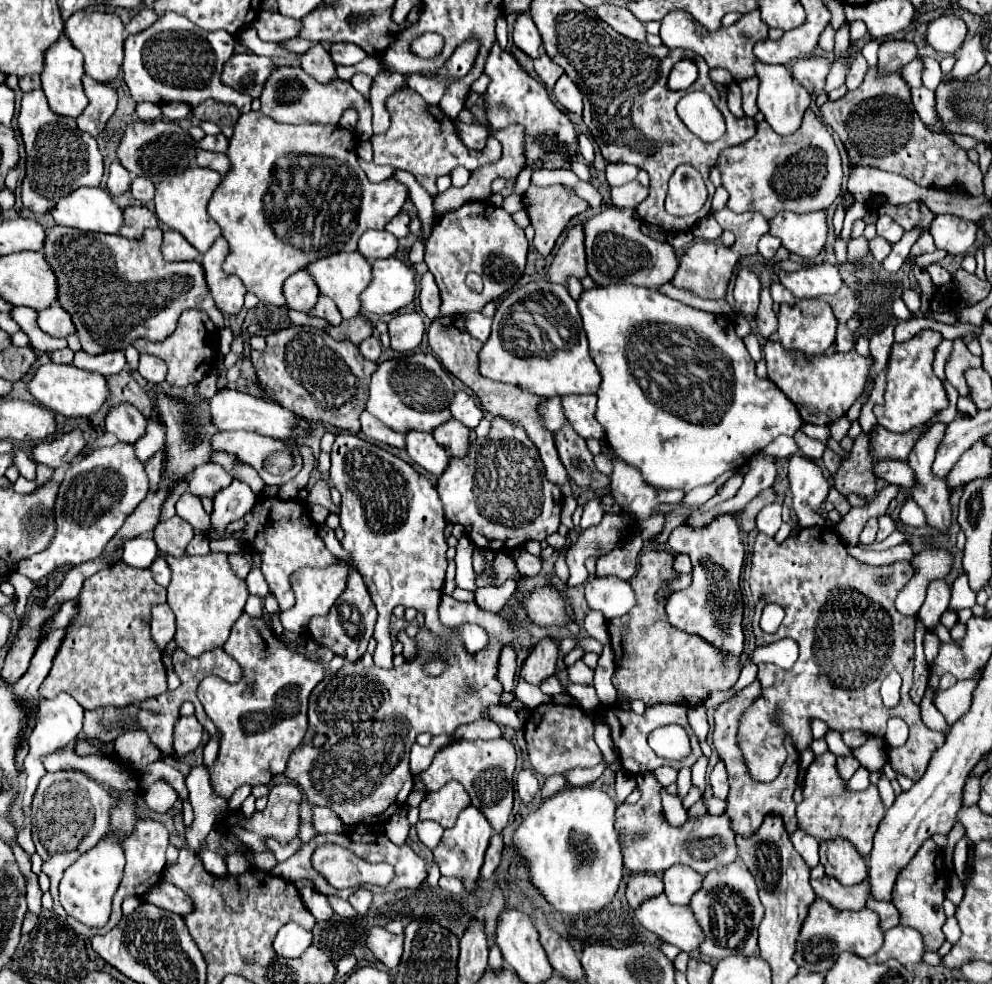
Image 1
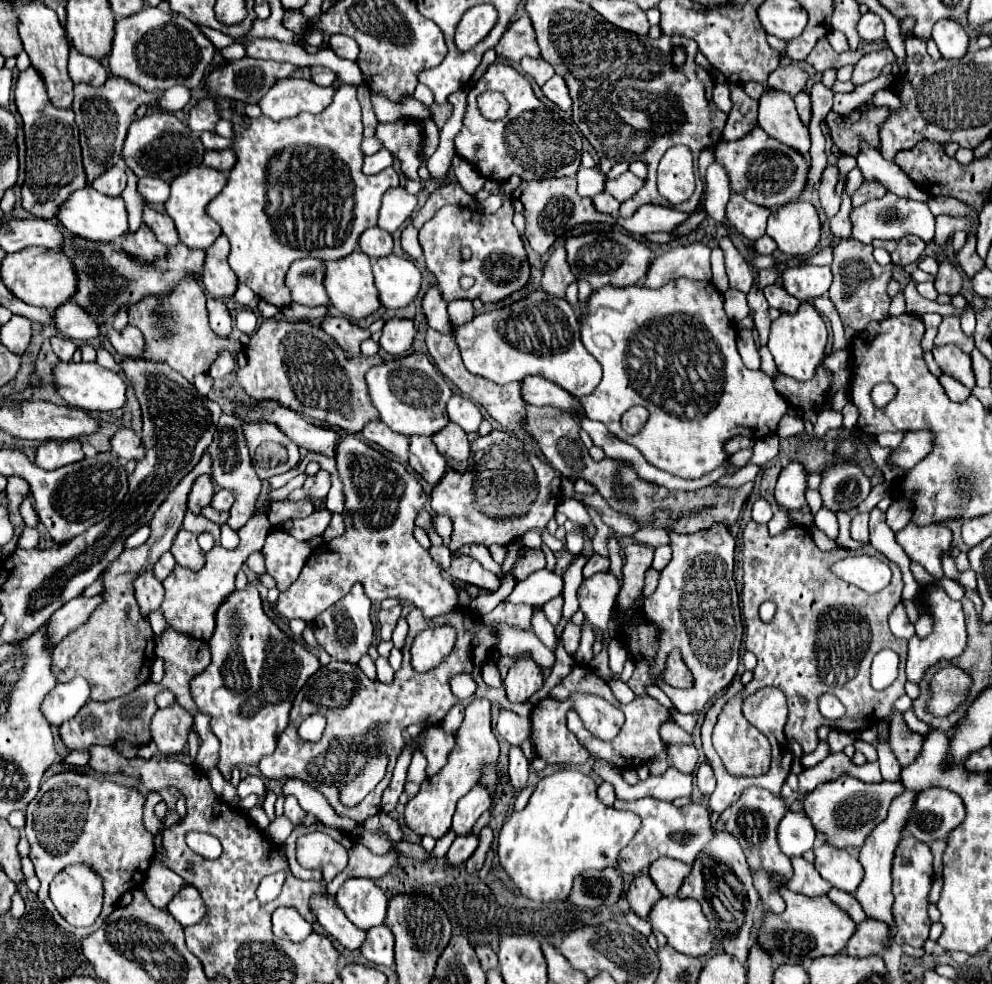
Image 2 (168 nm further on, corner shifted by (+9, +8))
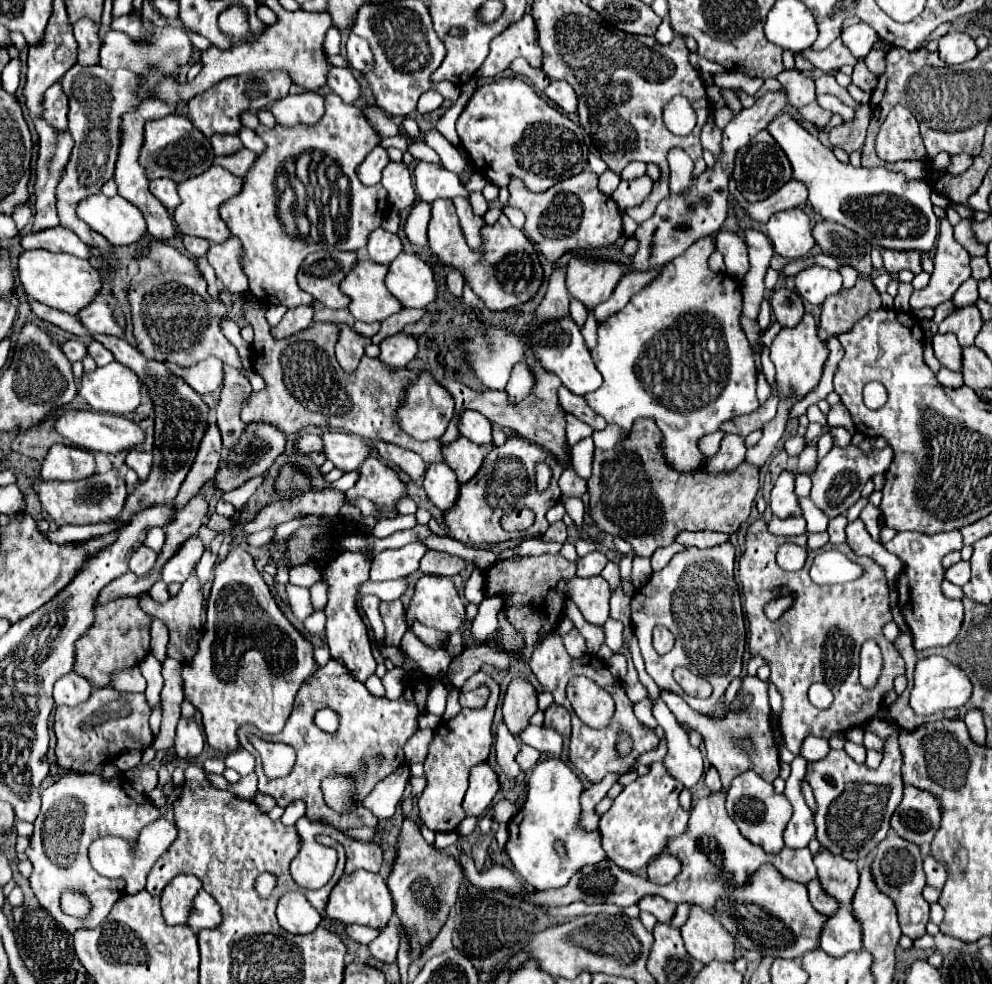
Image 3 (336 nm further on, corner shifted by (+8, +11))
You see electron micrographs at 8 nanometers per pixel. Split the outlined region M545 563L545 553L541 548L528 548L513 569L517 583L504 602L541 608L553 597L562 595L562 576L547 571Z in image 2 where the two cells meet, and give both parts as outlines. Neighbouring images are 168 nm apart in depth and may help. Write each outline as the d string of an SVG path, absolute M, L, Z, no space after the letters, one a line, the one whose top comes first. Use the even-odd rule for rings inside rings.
M528 548L523 557L519 559L519 563L515 565L515 569L513 569L513 578L515 577L516 582L525 580L531 573L545 568L545 563L545 553L543 553L541 548Z
M543 568L531 573L525 580L518 581L504 602L541 608L553 597L562 595L563 583L561 575Z

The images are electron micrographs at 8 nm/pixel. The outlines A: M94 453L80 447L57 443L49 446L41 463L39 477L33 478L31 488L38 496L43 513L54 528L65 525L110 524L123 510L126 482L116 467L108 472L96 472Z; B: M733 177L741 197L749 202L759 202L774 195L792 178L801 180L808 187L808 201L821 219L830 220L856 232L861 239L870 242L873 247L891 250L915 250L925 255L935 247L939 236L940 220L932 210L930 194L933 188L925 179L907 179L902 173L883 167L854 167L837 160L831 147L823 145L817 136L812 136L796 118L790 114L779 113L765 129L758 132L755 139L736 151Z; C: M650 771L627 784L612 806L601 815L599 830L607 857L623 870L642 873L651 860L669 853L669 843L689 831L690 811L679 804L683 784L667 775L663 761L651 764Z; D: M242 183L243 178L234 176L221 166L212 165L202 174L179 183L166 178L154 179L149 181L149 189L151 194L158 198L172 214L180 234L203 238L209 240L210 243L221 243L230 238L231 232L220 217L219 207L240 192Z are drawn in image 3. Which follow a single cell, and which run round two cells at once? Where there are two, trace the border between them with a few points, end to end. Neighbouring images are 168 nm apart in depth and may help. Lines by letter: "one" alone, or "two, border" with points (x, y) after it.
A: two, border (94, 470), (90, 475), (79, 479), (64, 480), (38, 477)
B: two, border (765, 128), (785, 154), (791, 166), (793, 176)
C: one
D: two, border (177, 183), (176, 190), (180, 202), (172, 213)

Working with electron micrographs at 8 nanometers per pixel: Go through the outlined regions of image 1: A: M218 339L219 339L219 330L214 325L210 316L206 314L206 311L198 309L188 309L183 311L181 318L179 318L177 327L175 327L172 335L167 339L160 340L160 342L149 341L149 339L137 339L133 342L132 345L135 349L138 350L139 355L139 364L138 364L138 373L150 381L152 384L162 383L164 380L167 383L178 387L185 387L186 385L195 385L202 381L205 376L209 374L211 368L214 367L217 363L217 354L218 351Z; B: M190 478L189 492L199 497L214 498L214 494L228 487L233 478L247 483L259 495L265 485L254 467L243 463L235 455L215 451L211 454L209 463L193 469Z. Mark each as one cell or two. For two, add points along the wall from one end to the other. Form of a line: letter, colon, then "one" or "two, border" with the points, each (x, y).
A: two, border (140, 354), (157, 355), (165, 363), (165, 379)
B: two, border (210, 461), (219, 464), (232, 478)

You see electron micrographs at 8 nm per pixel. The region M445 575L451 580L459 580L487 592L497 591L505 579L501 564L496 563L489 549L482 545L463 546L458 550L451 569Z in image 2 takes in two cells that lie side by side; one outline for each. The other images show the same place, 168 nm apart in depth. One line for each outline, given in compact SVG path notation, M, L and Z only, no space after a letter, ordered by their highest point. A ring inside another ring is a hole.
M482 545L463 546L454 557L459 558L459 556L463 555L476 559L476 561L484 567L484 570L494 573L494 575L499 578L499 582L503 583L505 572L502 571L501 564L496 563L495 560L491 558L487 547Z
M467 555L454 557L451 569L447 570L445 575L451 580L459 580L487 592L497 591L501 585L499 578L494 573L484 570L484 567L476 559Z

